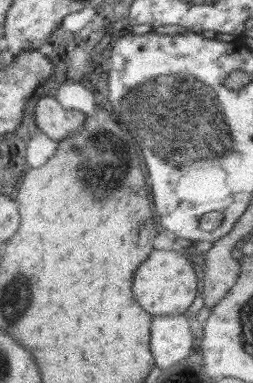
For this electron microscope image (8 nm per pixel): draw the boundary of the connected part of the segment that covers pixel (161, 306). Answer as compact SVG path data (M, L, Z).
M153 250L149 254L149 258L139 266L139 270L135 272L135 278L133 278L133 294L135 294L135 300L143 306L143 310L147 310L150 315L155 317L164 316L177 316L187 314L187 309L193 304L195 296L197 296L197 290L199 281L197 281L197 275L193 271L192 261L184 252L171 250Z

